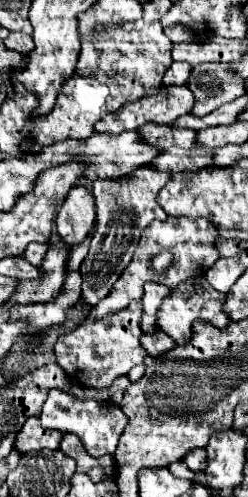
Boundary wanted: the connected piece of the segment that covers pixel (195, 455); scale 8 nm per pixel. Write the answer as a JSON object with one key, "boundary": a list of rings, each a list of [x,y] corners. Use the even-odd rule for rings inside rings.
{"boundary":[[[198,448],[198,450],[190,450],[186,456],[184,456],[184,462],[186,466],[192,470],[192,472],[202,472],[206,466],[208,466],[208,460],[206,460],[206,450],[204,448]]]}

